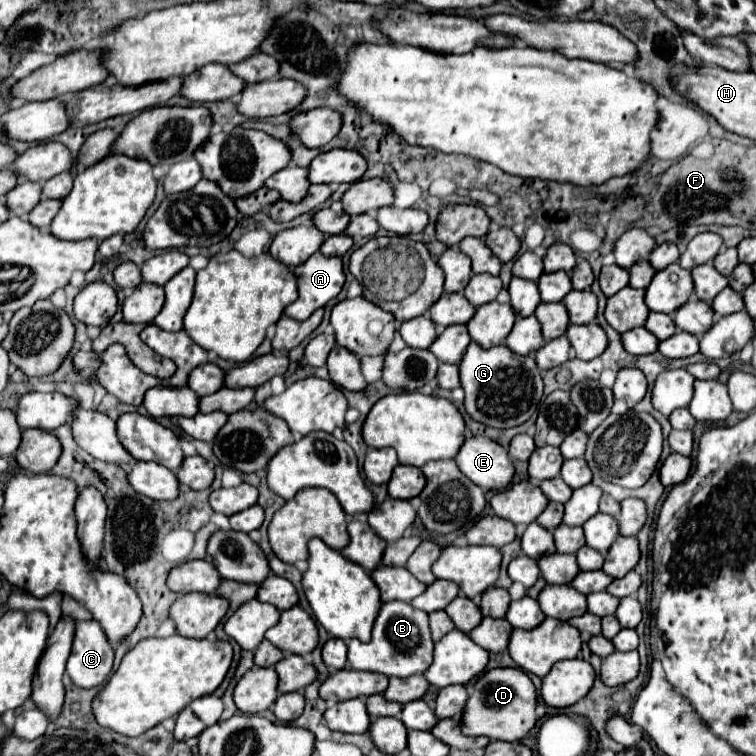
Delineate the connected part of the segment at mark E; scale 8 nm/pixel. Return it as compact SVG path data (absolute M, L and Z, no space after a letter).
M469 436L455 462L473 484L485 490L505 490L515 474L507 450L485 436Z

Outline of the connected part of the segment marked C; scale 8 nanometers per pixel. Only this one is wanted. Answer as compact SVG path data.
M77 622L67 674L79 688L93 688L107 680L113 670L113 648L99 622Z

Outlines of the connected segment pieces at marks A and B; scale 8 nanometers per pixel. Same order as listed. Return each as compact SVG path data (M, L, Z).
M321 252L299 264L295 276L299 298L285 308L285 314L293 320L307 320L317 308L333 300L345 284L343 260L339 256L323 256Z
M387 602L383 604L375 620L371 642L367 644L359 640L349 642L349 666L355 670L407 678L413 674L423 674L431 666L433 646L435 644L431 638L427 612L413 608L409 602Z

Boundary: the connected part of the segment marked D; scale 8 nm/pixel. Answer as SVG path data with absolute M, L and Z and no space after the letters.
M495 668L481 674L469 686L469 700L463 712L463 732L467 736L487 736L491 740L523 740L537 724L537 690L521 668Z

